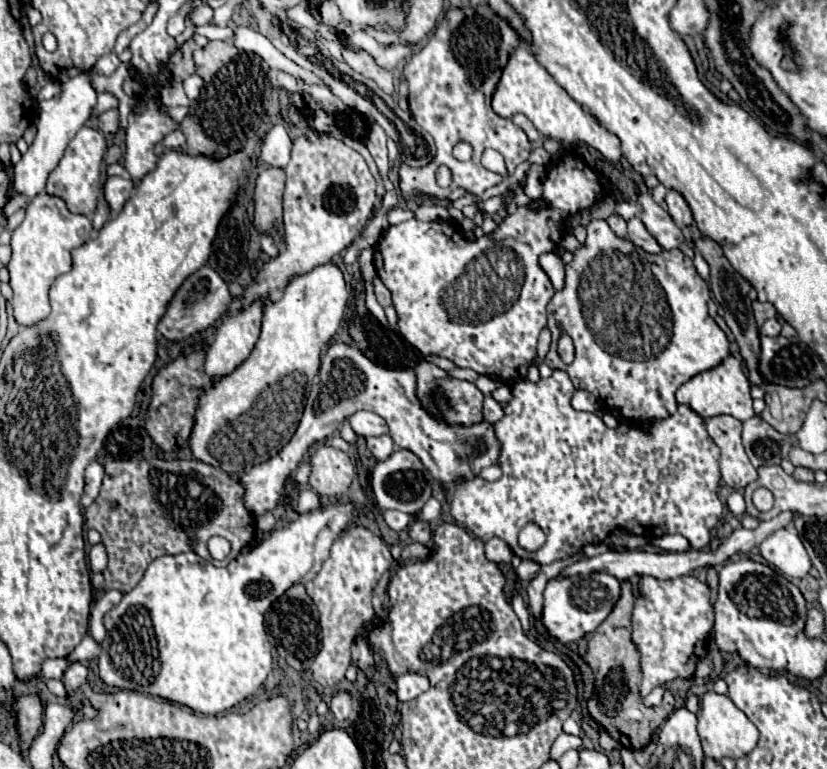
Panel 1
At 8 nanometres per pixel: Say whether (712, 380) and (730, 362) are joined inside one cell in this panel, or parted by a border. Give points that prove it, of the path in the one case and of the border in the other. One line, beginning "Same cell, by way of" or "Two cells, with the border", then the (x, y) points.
Same cell, by way of (724, 387)

